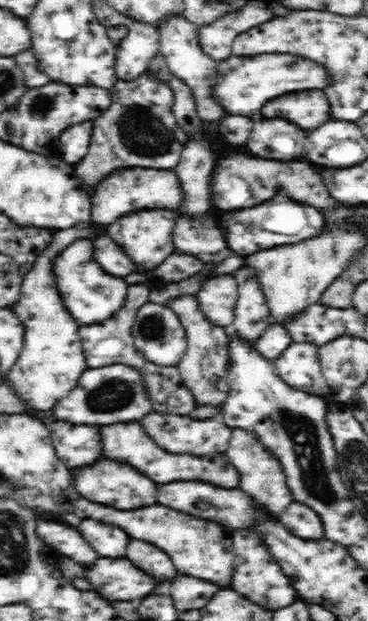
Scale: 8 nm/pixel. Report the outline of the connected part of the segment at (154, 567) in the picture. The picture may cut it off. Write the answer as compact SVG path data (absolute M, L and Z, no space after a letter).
M131 540L127 547L127 557L133 561L133 565L141 565L141 569L153 573L153 577L161 577L161 581L175 577L175 567L169 557L151 543Z

